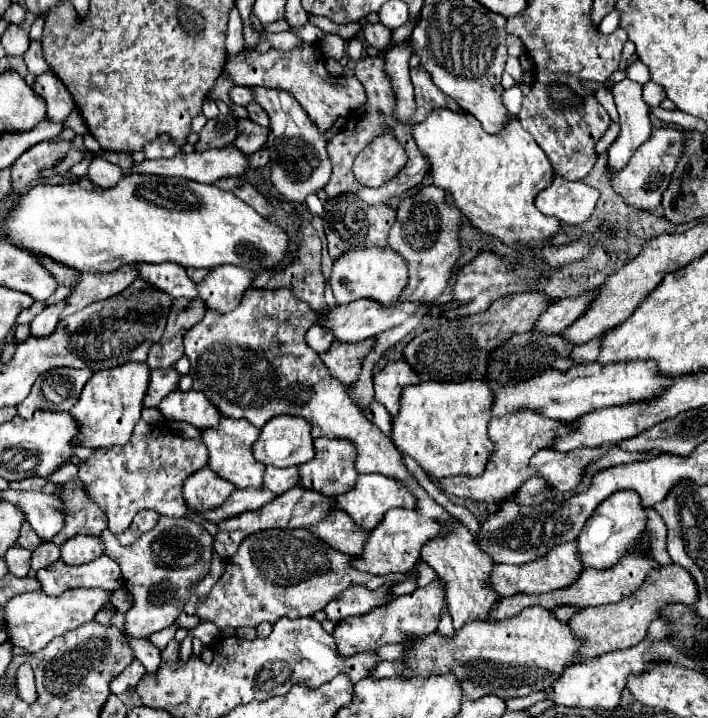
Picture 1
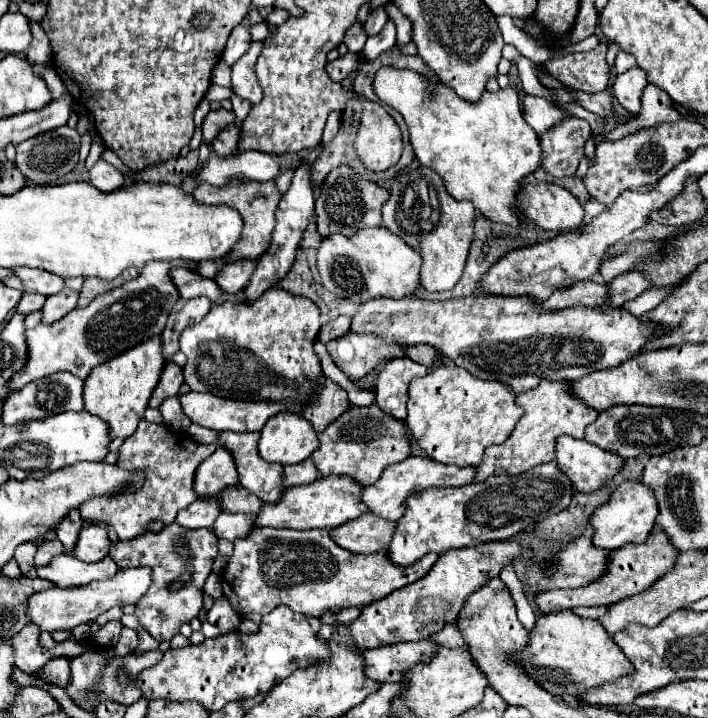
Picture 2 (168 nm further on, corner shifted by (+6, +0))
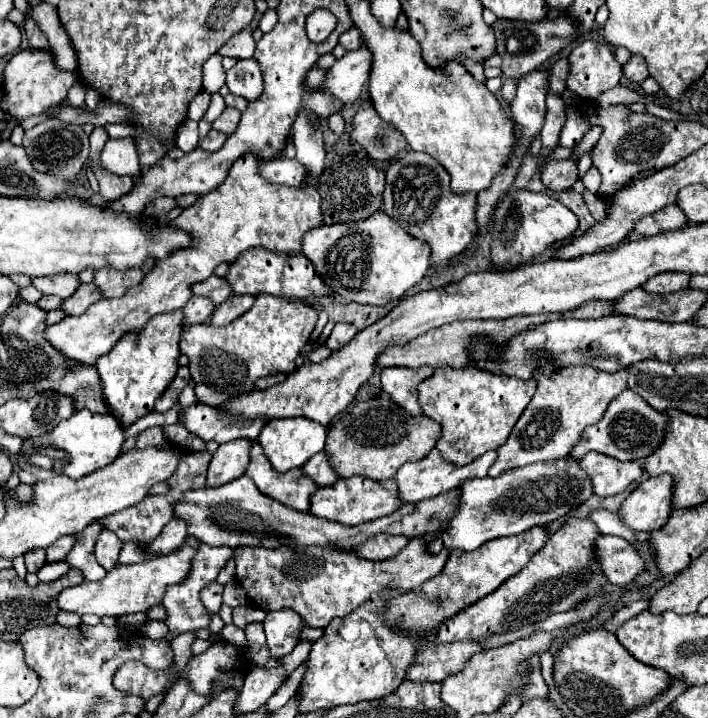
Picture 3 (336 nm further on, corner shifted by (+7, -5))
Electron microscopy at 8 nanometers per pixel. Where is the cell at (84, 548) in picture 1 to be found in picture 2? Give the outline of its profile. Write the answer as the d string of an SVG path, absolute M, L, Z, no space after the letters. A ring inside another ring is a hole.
M87 526L81 528L77 544L73 548L73 556L81 562L97 562L109 554L109 538L107 530L99 526Z

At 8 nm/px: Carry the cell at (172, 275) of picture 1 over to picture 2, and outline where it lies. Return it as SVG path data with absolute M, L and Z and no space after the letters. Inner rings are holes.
M173 268L171 270L171 280L175 288L179 290L181 298L191 300L197 296L207 296L211 302L217 302L221 298L221 290L213 280L201 278L197 272L191 272L187 268Z

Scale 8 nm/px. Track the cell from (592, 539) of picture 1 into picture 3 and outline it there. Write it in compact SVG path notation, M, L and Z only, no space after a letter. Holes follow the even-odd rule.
M664 473L642 481L620 507L622 521L632 531L656 531L672 515L674 479Z

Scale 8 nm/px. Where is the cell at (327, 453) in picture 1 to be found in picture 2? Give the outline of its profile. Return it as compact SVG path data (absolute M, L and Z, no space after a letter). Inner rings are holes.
M351 406L333 424L319 434L319 448L311 454L321 476L351 476L357 484L369 486L379 480L385 466L401 462L409 456L409 438L403 422L385 416L381 408Z

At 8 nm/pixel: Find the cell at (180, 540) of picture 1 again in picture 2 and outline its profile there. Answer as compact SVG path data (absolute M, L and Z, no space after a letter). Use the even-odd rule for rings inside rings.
M173 522L163 526L161 532L147 532L133 540L113 544L109 556L115 560L119 570L131 566L151 568L153 582L147 594L137 602L135 616L139 618L143 630L147 630L157 642L163 642L179 634L181 624L199 614L203 604L203 584L217 556L217 536L213 536L209 528L189 530Z

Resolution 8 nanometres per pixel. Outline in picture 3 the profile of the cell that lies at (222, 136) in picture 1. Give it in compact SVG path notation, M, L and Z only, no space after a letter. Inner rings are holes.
M226 107L222 113L220 113L220 117L212 123L212 127L216 129L216 131L222 131L222 133L226 133L226 135L230 135L236 127L238 127L238 121L240 121L240 111L238 109L232 109L232 107Z

